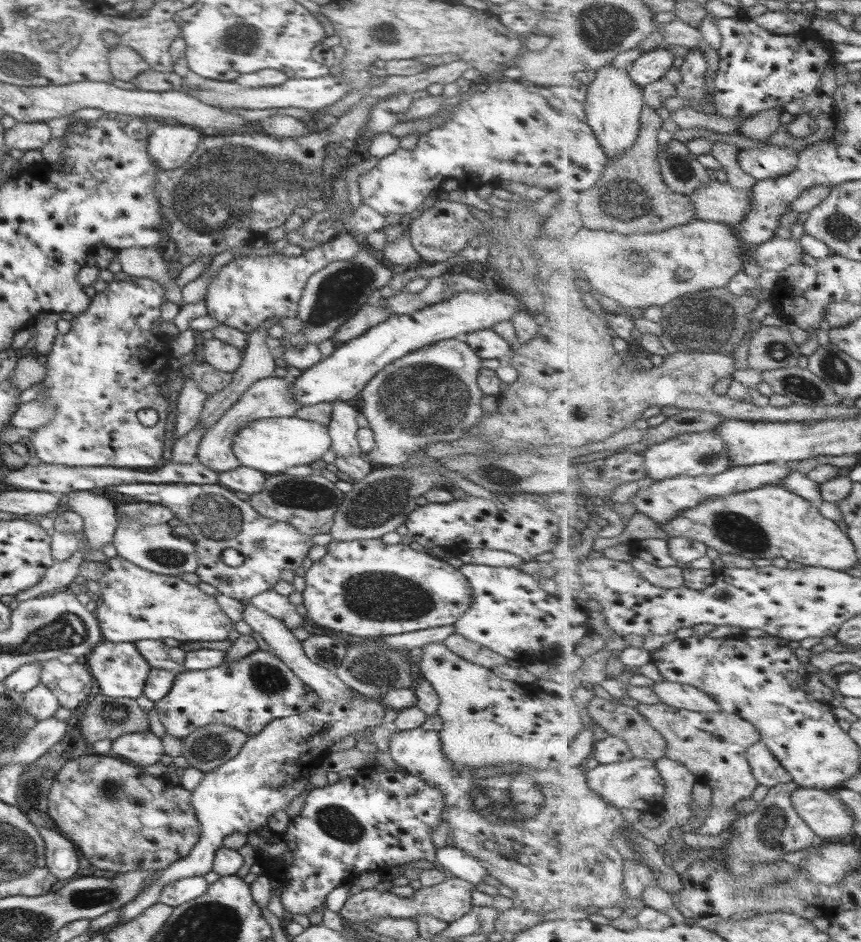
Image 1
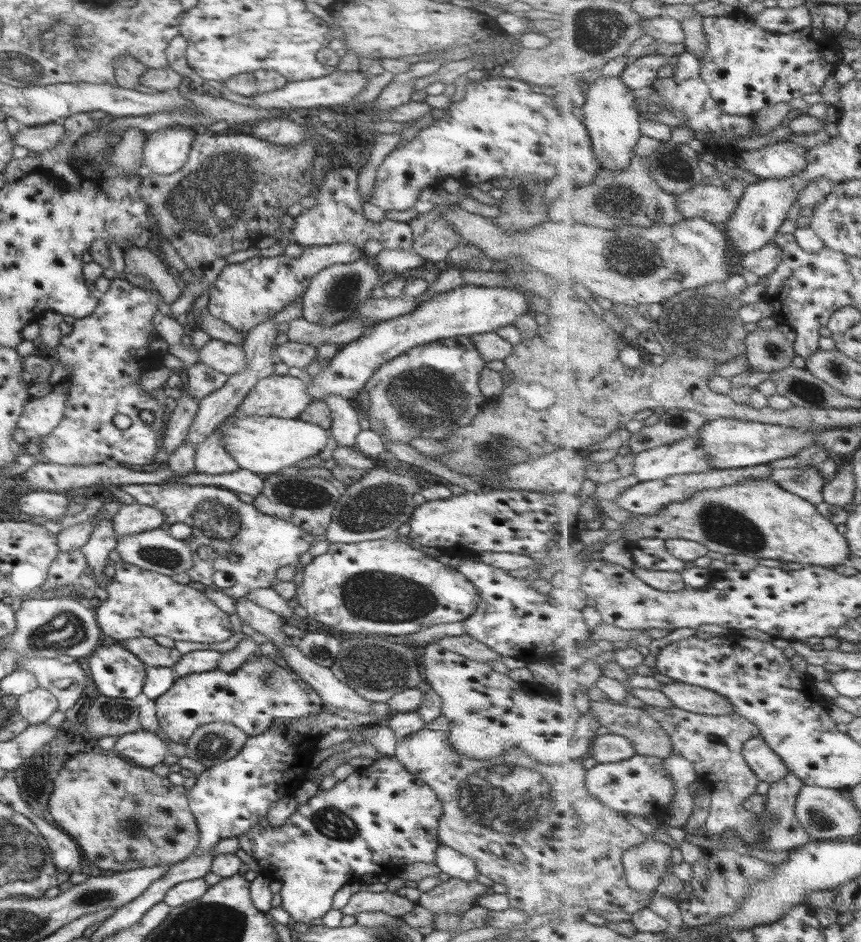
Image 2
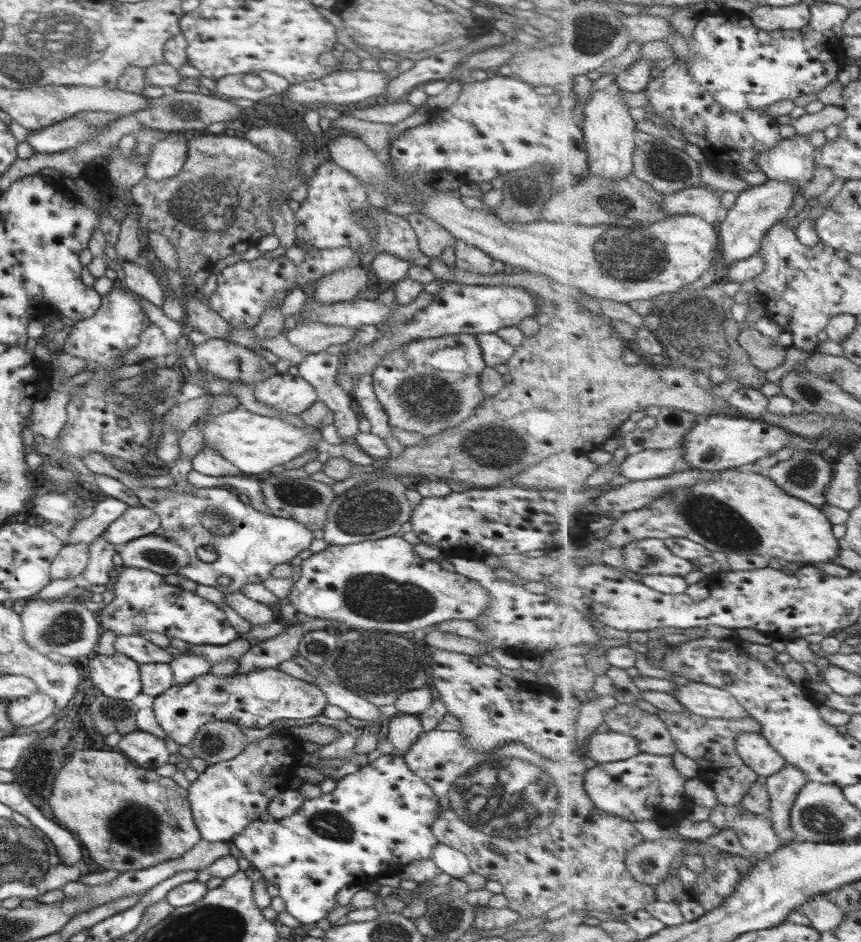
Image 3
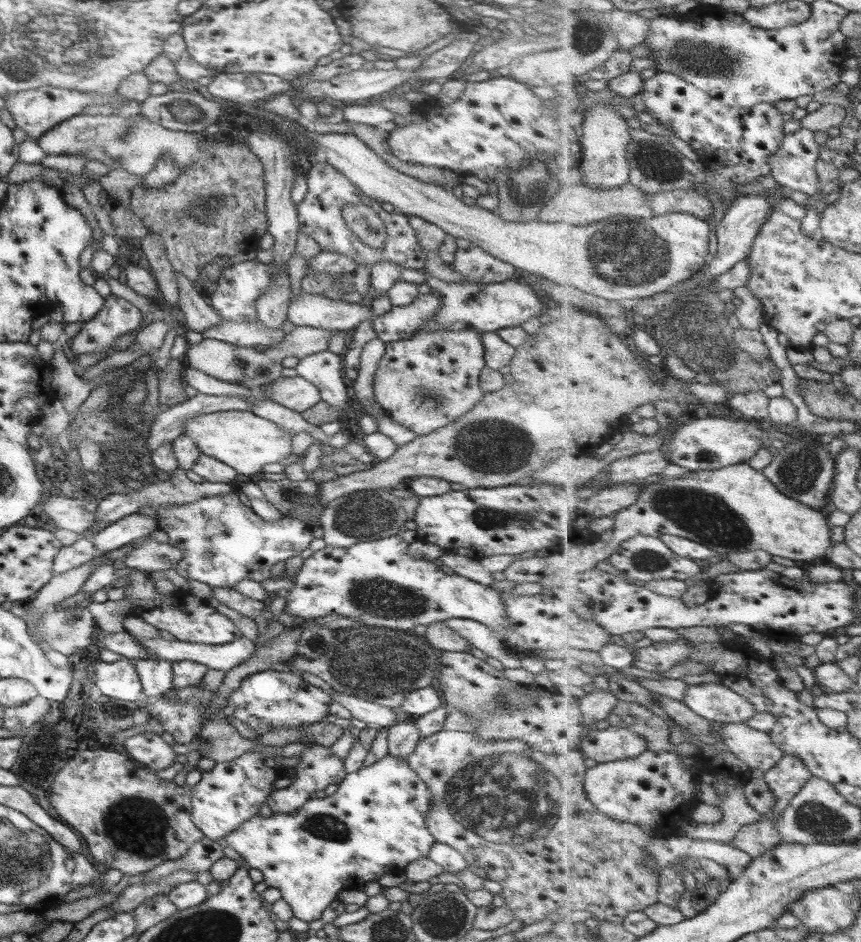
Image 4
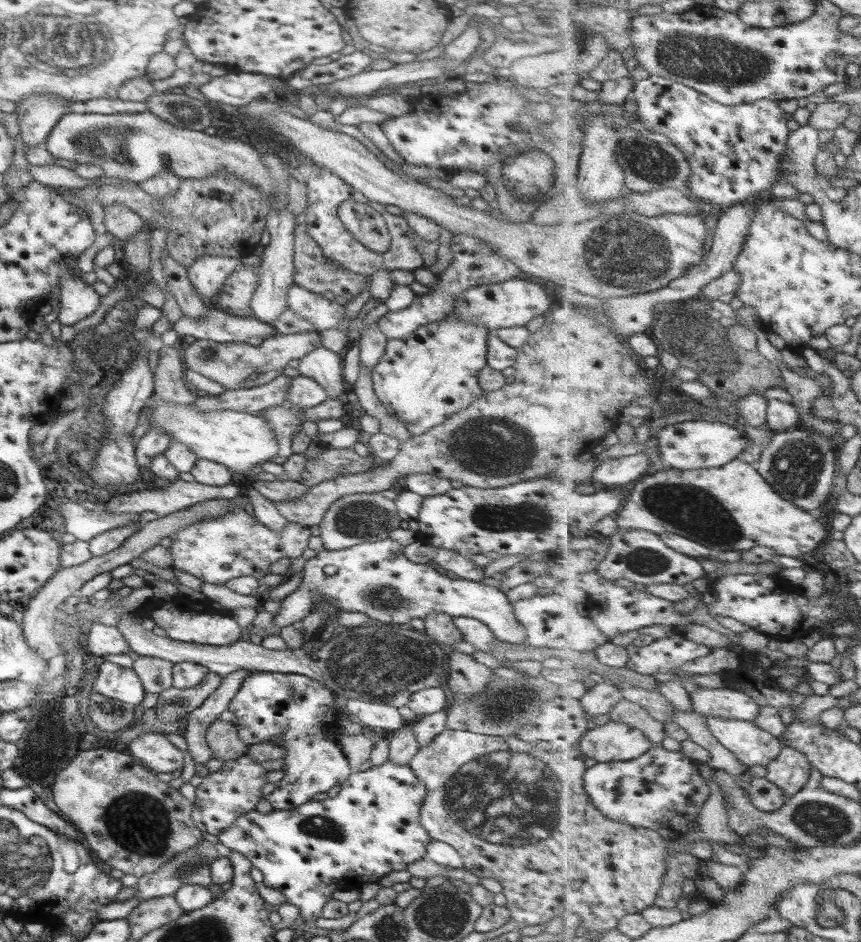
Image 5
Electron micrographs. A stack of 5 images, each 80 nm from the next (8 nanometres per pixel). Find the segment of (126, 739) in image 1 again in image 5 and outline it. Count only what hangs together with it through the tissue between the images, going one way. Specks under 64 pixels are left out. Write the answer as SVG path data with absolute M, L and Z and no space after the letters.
M141 733L127 744L129 755L147 770L171 773L183 766L183 754L175 748L164 734Z

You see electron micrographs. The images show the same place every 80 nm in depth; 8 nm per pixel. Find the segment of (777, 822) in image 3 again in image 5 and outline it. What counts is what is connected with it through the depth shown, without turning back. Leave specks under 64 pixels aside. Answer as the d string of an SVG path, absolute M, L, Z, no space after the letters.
M785 745L779 757L767 766L766 778L791 799L809 782L811 765L805 754Z

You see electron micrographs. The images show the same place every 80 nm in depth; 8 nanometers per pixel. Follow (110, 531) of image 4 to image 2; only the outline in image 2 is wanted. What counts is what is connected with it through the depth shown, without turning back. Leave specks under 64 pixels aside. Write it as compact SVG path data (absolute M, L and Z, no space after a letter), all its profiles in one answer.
M120 503L111 519L115 538L119 538L121 535L140 533L159 527L165 522L166 516L150 506Z

